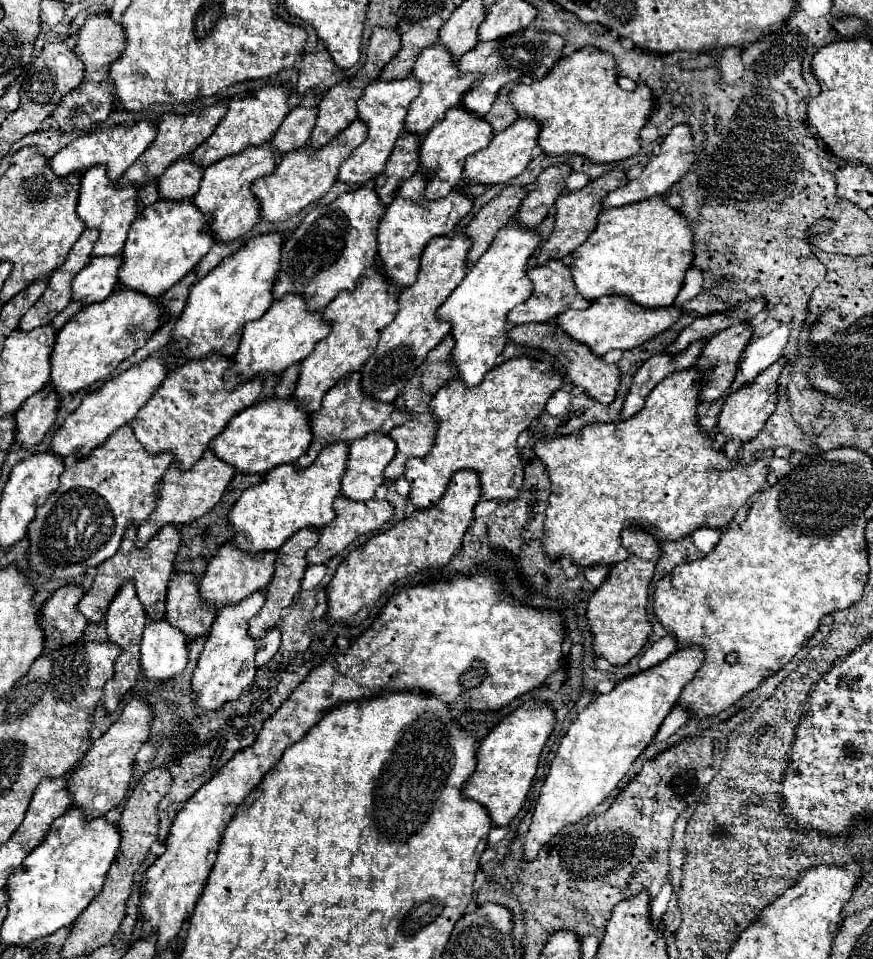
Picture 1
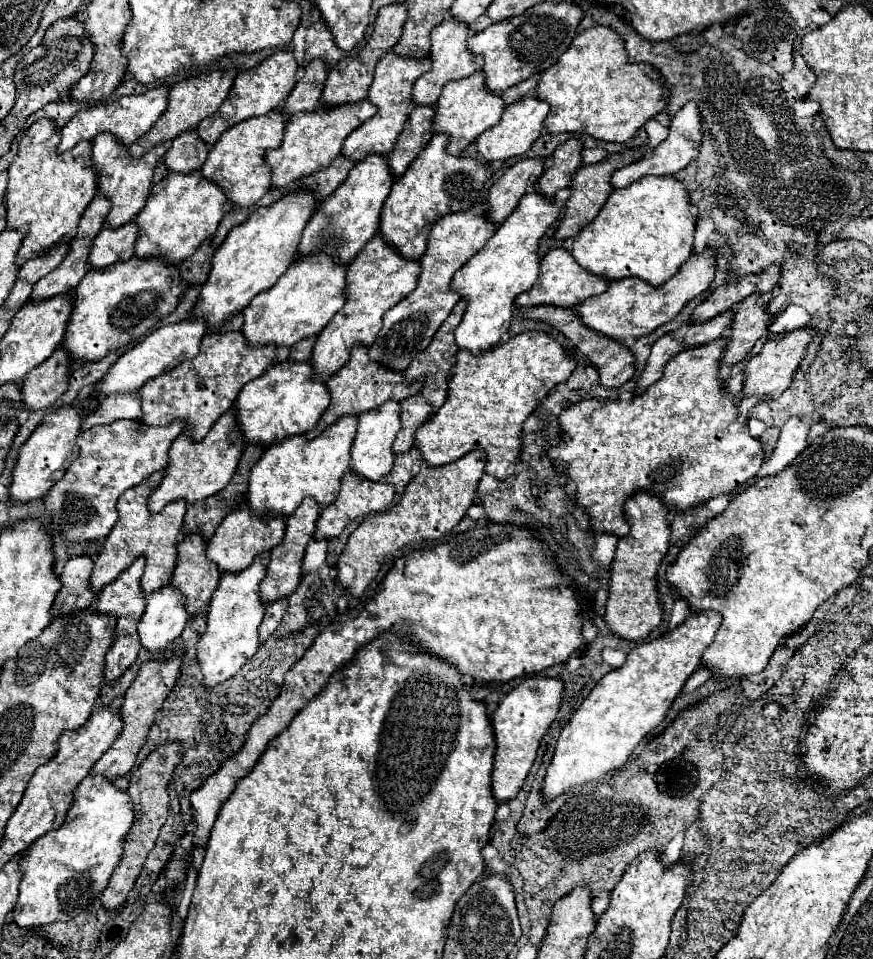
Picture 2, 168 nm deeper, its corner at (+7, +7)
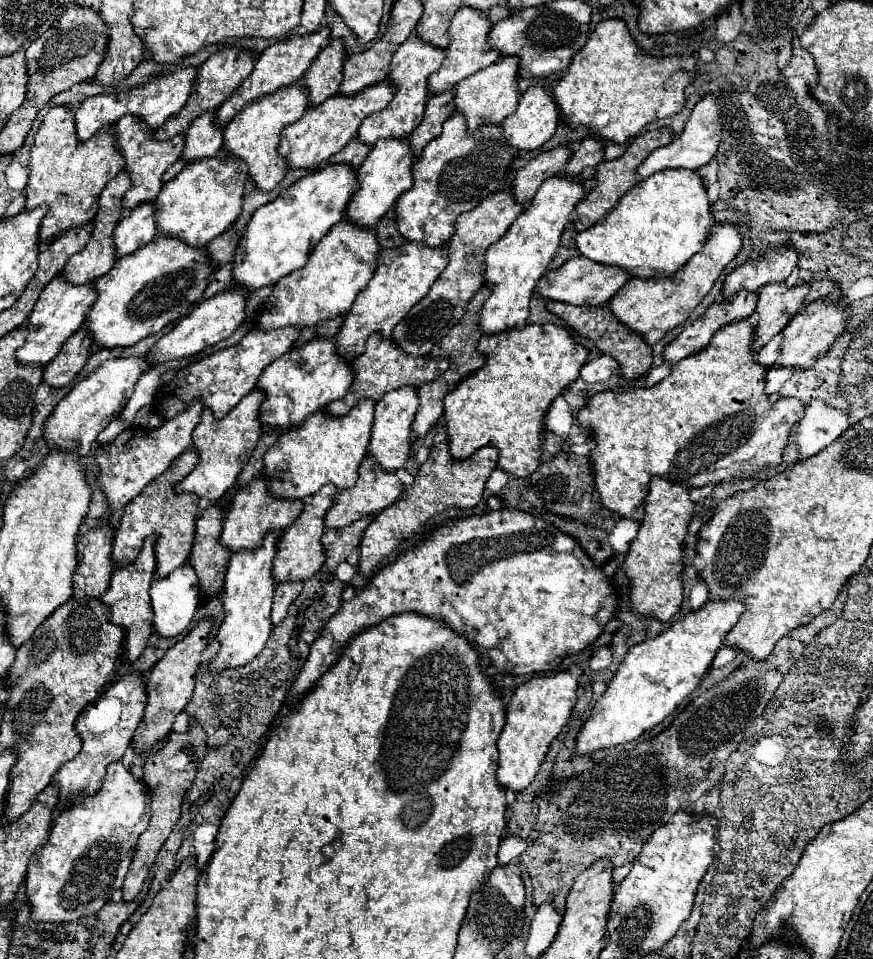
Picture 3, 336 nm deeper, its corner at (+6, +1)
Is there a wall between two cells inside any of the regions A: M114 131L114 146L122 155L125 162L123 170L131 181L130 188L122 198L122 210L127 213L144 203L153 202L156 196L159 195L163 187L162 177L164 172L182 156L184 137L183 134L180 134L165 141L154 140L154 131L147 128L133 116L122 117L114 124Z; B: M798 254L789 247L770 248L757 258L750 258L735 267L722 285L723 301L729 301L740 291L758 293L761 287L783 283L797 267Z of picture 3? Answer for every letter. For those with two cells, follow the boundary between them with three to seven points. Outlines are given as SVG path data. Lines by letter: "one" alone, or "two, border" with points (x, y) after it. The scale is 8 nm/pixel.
A: one
B: one

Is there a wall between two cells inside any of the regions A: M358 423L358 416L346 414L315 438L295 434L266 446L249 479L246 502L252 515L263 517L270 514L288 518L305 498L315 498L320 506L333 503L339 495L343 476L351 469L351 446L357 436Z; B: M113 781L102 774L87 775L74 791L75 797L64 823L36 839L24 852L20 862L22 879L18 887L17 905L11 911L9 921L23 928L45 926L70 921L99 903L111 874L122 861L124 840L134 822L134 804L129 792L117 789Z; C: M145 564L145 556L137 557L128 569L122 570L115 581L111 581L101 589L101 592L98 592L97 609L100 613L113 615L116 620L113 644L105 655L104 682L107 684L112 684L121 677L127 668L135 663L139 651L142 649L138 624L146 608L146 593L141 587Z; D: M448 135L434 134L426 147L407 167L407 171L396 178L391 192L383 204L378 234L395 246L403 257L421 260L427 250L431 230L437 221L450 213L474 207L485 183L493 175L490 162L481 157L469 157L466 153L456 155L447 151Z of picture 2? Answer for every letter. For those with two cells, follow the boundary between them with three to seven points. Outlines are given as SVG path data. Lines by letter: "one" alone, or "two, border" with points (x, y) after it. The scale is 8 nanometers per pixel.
A: one
B: one
C: one
D: one

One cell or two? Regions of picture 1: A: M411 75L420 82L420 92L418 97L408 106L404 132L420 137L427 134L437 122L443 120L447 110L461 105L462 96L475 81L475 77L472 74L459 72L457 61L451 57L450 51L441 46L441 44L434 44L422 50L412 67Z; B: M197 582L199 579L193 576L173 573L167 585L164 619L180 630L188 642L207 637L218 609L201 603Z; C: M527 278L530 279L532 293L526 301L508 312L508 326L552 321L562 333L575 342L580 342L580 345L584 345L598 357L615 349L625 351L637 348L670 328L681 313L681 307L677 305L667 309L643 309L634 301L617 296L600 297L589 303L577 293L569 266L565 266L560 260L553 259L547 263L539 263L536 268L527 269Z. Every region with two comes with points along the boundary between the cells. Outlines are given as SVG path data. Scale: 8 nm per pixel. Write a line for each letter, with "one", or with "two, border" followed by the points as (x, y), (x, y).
A: one
B: one
C: two, border (590, 305), (581, 309), (566, 309), (558, 313), (552, 320)

